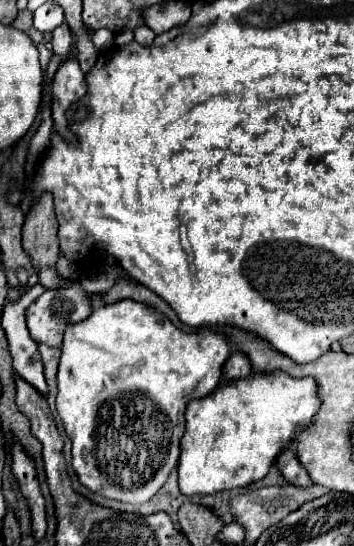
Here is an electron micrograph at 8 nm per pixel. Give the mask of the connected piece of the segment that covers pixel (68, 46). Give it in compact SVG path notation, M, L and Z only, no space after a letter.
M65 22L53 30L51 44L53 44L53 54L65 56L65 58L71 54L71 50L73 50L73 36L71 36L71 30L69 30L69 26Z

